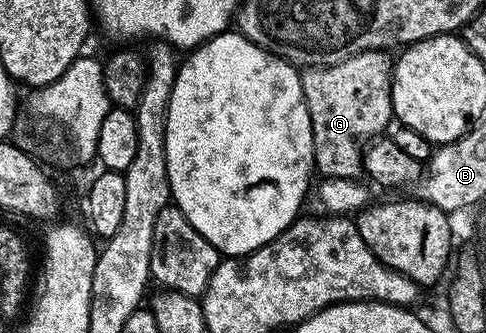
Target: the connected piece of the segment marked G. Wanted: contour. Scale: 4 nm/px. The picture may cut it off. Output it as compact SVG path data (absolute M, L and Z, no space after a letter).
M386 50L381 51L362 51L356 55L351 55L347 59L343 59L339 63L334 63L328 67L313 67L302 72L303 80L303 96L305 97L305 105L309 109L309 121L313 125L313 149L315 150L315 171L320 176L328 179L359 179L364 174L363 156L361 148L368 141L382 136L386 132L387 126L393 118L391 113L391 68L393 59Z

